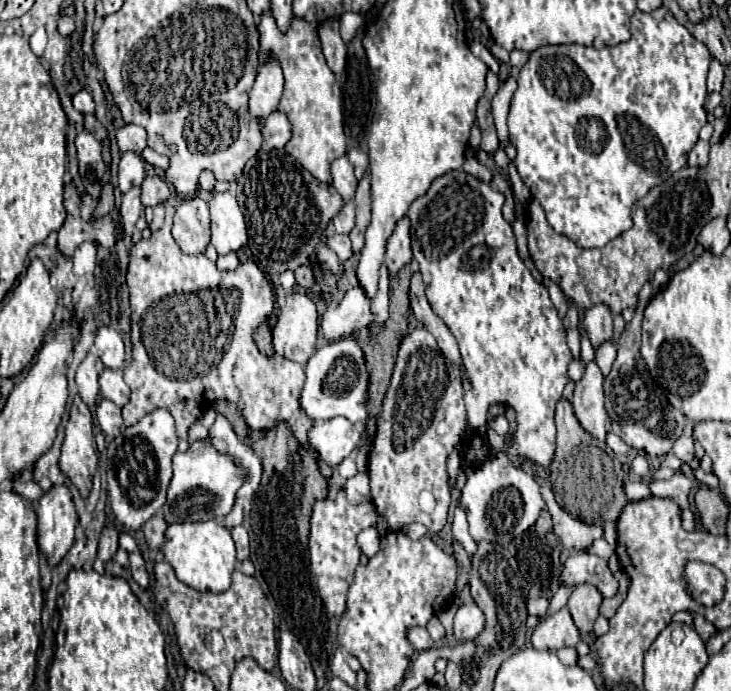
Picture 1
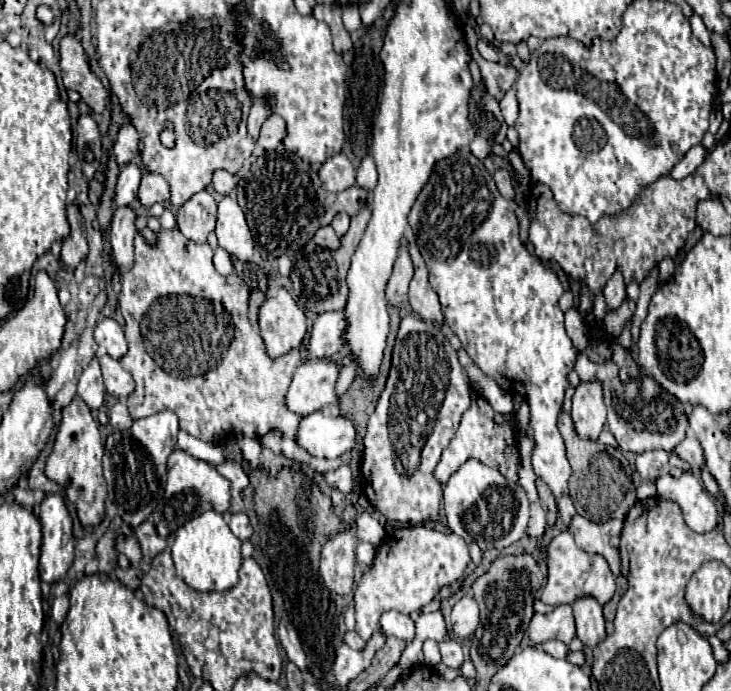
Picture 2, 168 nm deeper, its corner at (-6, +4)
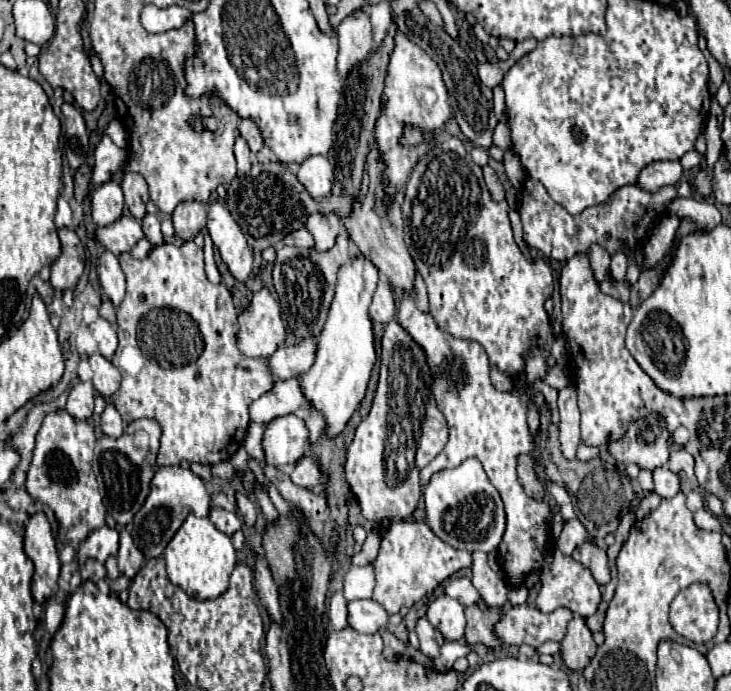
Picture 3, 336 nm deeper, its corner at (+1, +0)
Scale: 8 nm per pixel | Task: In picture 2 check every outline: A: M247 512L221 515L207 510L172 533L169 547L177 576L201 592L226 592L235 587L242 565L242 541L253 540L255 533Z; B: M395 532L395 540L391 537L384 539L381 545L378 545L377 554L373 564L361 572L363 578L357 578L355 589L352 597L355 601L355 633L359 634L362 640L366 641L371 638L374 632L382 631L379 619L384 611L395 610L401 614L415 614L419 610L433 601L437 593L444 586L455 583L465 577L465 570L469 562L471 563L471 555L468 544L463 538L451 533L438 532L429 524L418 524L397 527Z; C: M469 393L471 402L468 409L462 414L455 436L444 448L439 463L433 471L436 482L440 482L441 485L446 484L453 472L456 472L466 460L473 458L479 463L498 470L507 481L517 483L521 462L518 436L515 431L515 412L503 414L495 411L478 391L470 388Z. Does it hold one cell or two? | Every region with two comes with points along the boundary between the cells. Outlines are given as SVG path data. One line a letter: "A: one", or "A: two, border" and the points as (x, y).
A: two, border (227, 516), (228, 527), (242, 540)
B: one
C: one

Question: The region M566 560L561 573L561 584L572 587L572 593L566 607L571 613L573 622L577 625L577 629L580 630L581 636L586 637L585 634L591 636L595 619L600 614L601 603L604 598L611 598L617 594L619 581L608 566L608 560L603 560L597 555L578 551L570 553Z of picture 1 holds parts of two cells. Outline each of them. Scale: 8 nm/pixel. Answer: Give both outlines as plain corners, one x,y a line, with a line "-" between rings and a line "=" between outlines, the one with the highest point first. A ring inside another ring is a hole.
583,551
570,553
566,560
561,573
561,584
575,587
577,584
590,583
597,587
604,598
617,594
619,581
608,566
608,560
=
582,583
572,587
566,607
569,609
577,629
580,630
581,636
586,637
585,634
591,636
593,624
600,614
603,600
604,596
593,584

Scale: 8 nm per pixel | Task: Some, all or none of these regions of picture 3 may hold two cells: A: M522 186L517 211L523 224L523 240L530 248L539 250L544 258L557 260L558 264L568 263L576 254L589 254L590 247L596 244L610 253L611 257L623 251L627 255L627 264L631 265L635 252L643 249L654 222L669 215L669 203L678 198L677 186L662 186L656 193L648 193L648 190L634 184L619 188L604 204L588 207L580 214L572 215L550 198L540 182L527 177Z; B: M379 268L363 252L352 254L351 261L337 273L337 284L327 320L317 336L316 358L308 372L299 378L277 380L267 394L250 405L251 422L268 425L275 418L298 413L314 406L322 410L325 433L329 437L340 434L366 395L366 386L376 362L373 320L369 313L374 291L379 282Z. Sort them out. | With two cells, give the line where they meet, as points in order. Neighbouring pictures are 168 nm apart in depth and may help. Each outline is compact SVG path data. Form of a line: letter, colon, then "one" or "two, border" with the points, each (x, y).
A: one
B: two, border (301, 377), (300, 385), (304, 397), (311, 405)

